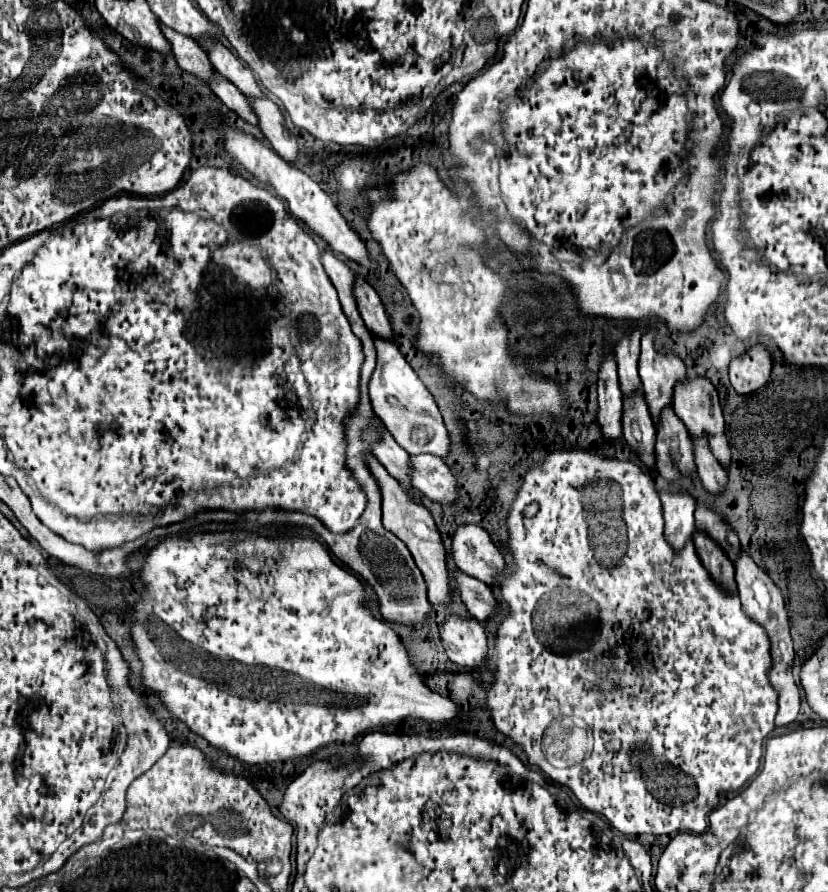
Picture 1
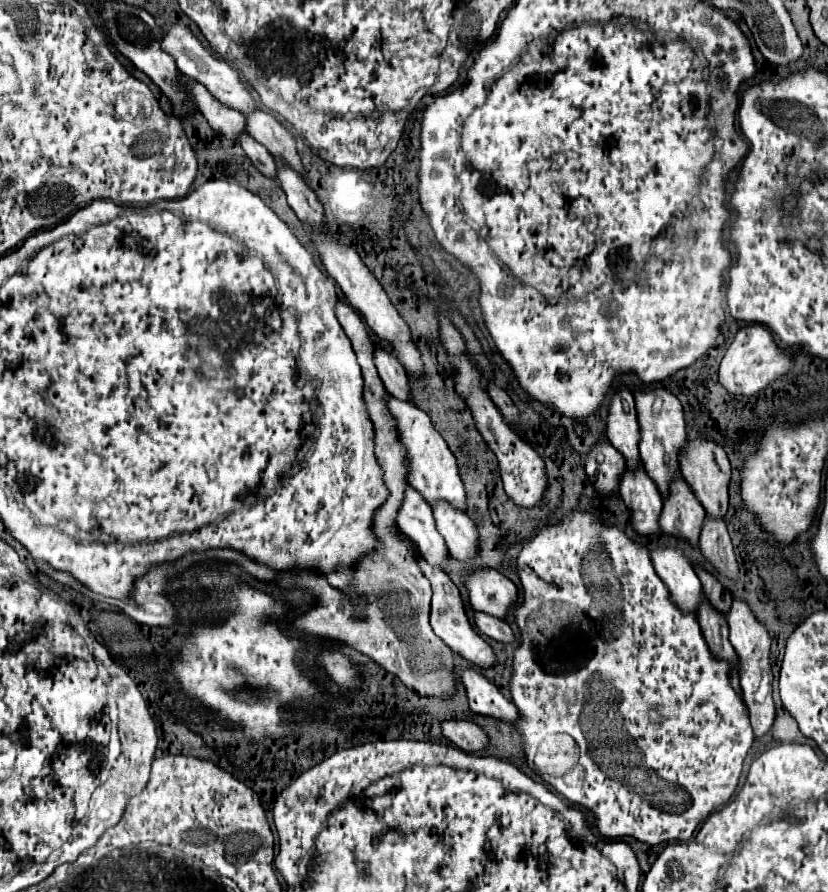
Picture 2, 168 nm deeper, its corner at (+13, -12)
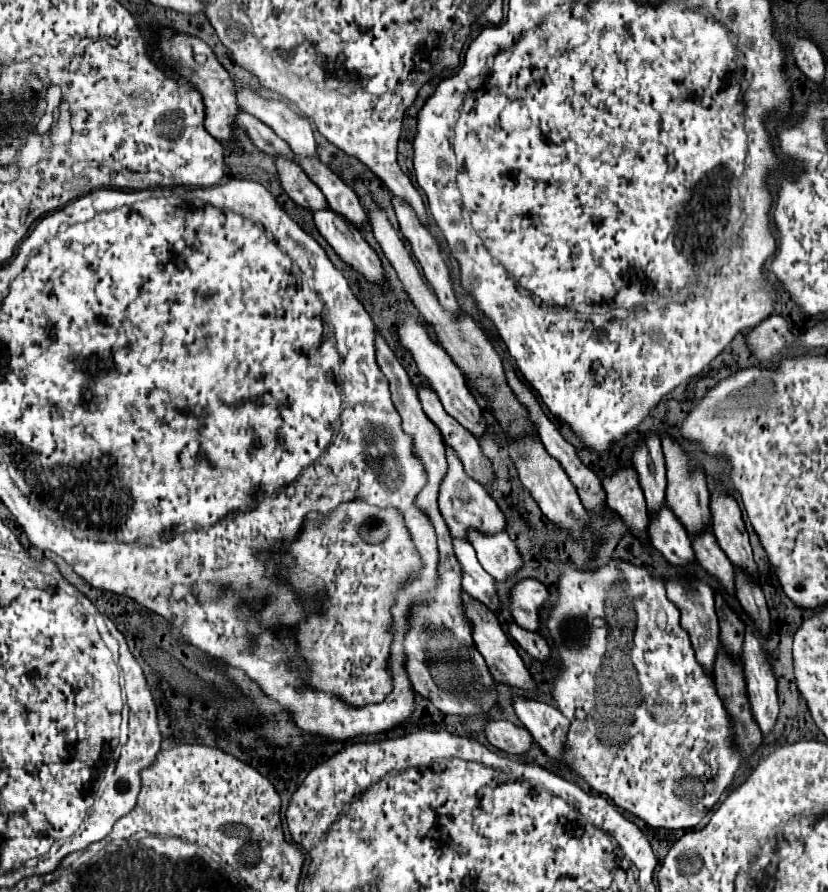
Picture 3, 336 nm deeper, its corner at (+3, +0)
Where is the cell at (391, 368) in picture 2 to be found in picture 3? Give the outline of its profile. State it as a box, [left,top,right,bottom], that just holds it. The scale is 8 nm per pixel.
[415,384,493,486]

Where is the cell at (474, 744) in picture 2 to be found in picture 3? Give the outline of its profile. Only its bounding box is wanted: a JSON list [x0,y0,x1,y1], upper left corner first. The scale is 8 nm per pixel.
[483,720,533,754]

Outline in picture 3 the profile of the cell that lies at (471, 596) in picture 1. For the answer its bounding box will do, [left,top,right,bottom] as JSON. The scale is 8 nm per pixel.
[509,622,549,660]

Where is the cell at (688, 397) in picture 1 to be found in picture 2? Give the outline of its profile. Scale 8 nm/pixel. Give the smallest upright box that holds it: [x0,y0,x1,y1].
[681,436,731,520]

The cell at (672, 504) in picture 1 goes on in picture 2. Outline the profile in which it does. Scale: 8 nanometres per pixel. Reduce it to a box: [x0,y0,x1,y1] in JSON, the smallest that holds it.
[651,548,703,612]

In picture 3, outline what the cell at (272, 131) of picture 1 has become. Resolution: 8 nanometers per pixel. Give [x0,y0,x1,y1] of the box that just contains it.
[313,208,383,284]

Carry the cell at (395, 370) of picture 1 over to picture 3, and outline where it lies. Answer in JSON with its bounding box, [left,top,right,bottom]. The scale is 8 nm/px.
[439,444,505,536]

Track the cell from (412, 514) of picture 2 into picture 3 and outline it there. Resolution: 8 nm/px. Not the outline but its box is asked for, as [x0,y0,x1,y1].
[453,538,499,612]

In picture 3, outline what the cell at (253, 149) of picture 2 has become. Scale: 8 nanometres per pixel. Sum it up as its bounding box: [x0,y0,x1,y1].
[275,156,327,210]

